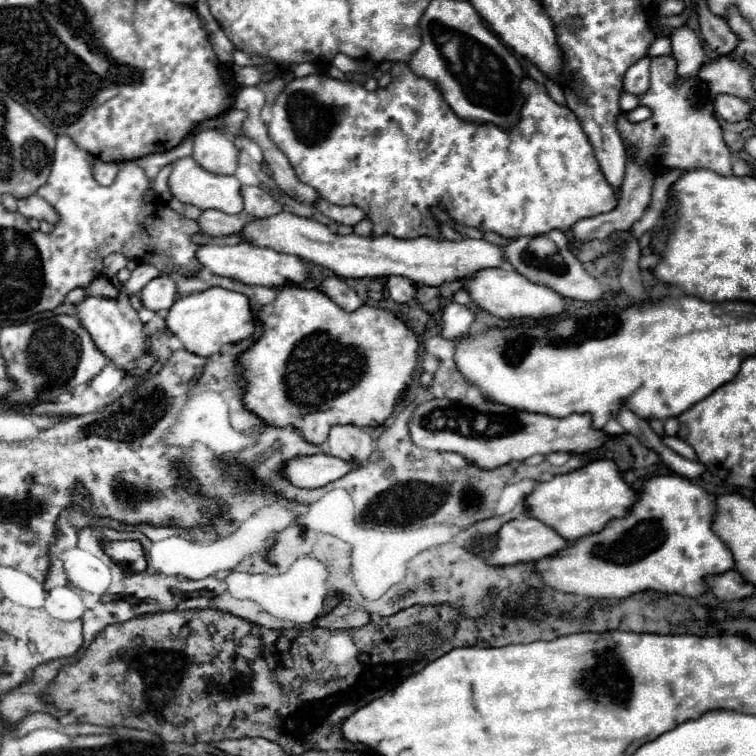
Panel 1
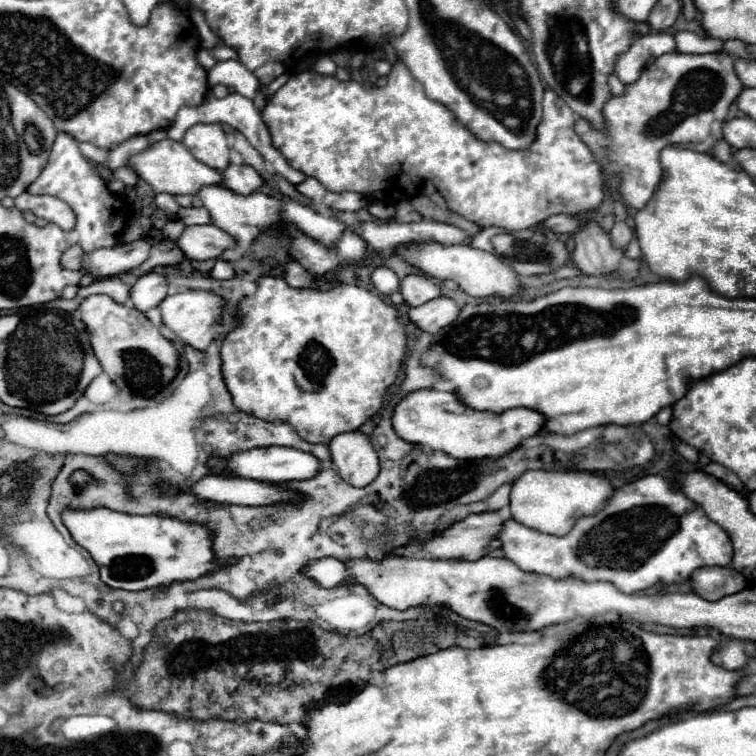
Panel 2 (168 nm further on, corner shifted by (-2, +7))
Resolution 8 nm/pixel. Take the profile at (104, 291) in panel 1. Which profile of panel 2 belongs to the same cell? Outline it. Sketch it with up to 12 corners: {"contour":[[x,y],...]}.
{"contour":[[103,277],[79,287],[79,297],[107,293],[117,303],[127,303],[131,287],[119,277]]}

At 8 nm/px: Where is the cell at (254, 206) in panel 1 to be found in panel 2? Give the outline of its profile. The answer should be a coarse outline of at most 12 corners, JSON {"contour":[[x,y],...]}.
{"contour":[[229,165],[223,185],[239,195],[259,191],[263,179],[249,165]]}

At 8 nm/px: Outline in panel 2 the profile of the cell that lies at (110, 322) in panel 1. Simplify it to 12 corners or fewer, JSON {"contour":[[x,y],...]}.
{"contour":[[81,305],[103,371],[153,397],[177,373],[177,351],[131,305]]}

